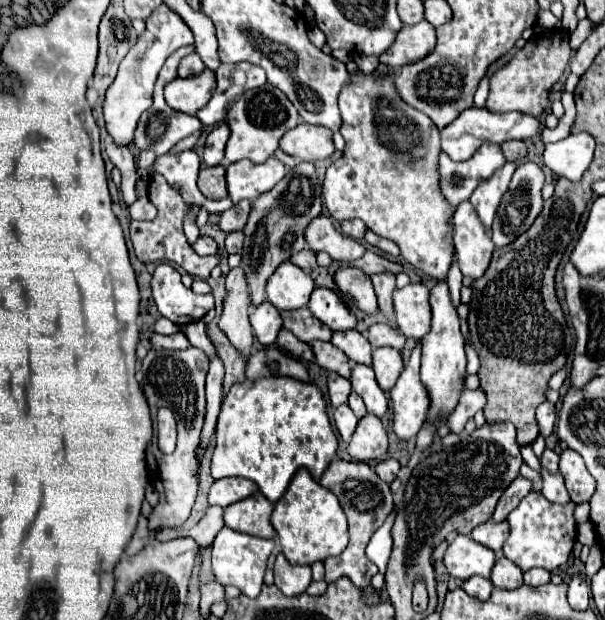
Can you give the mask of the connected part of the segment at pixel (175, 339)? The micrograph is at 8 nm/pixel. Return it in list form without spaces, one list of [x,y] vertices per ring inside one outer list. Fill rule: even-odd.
[[[175,333],[175,335],[151,335],[149,337],[151,345],[155,349],[187,349],[189,341],[183,333]]]

